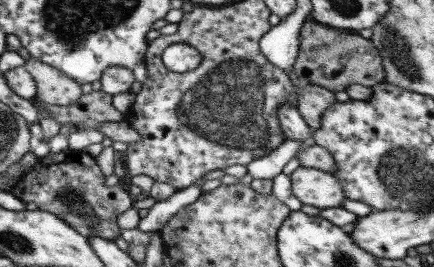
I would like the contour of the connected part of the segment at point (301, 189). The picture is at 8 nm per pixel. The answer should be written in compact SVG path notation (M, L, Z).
M298 167L289 174L292 194L302 205L317 209L342 206L344 193L330 172Z

